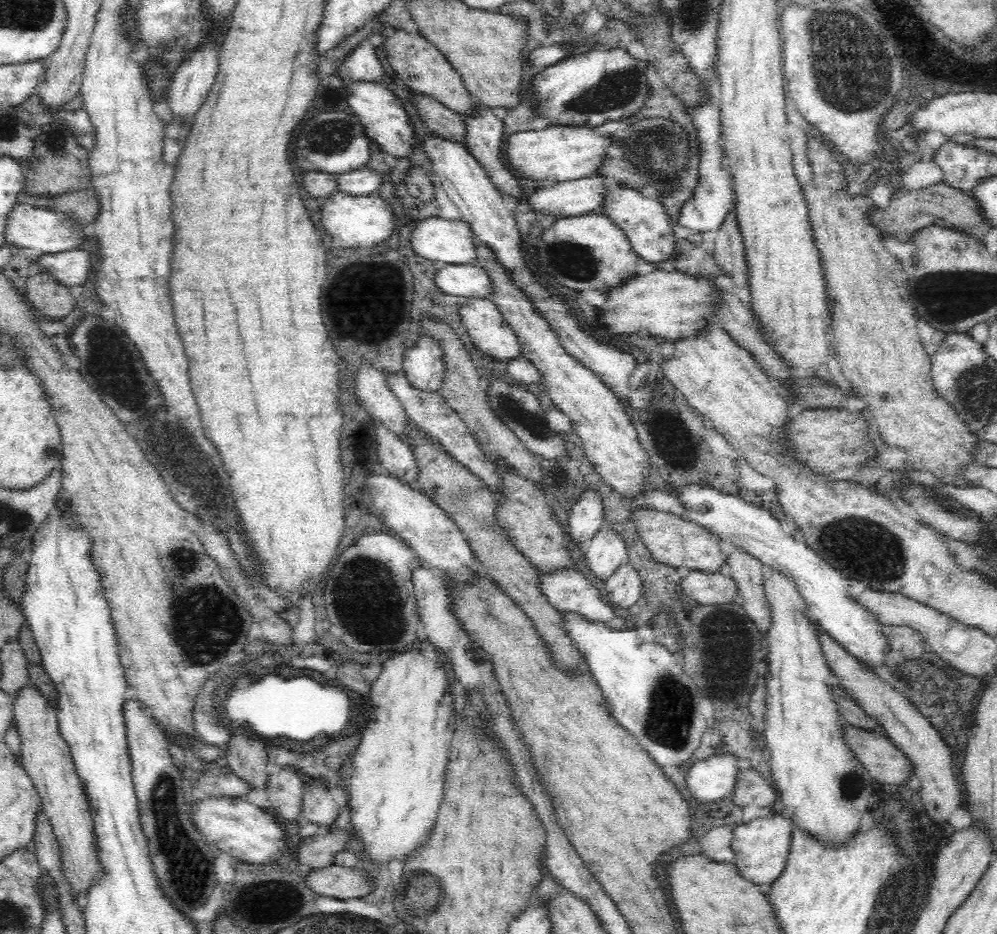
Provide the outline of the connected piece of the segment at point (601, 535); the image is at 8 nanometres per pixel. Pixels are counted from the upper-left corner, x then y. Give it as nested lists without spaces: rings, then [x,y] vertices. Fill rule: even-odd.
[[[603,522],[602,528],[588,543],[584,553],[588,570],[603,584],[606,584],[627,560],[625,543],[608,522]]]

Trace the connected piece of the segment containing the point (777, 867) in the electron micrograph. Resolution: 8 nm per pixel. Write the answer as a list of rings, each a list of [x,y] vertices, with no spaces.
[[[782,815],[735,824],[734,830],[732,830],[732,838],[730,838],[730,848],[732,855],[734,855],[732,863],[736,865],[736,869],[738,869],[742,878],[758,885],[758,888],[766,893],[769,886],[784,870],[790,850],[792,829],[792,821],[783,818]]]

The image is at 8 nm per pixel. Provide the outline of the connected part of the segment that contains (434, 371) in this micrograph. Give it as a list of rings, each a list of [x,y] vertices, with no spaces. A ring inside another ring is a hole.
[[[421,335],[405,352],[402,370],[412,388],[440,392],[444,378],[442,347],[432,337]]]

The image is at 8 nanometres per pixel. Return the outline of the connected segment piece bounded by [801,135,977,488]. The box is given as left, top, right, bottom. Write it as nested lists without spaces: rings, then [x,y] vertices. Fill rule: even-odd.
[[[818,135],[806,138],[804,157],[810,168],[810,181],[802,185],[810,209],[814,240],[821,253],[827,291],[833,308],[833,348],[836,350],[844,380],[850,385],[854,396],[864,402],[861,414],[866,418],[870,430],[878,434],[881,443],[891,449],[906,453],[906,463],[922,472],[930,472],[944,484],[962,488],[970,486],[960,479],[958,472],[972,463],[970,450],[974,448],[976,435],[968,429],[948,401],[936,395],[930,380],[930,357],[920,343],[916,313],[908,296],[908,273],[901,261],[887,248],[886,238],[870,220],[869,212],[876,209],[874,201],[867,195],[852,194],[848,190],[845,169],[834,157],[832,150]]]

